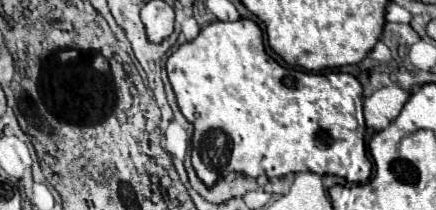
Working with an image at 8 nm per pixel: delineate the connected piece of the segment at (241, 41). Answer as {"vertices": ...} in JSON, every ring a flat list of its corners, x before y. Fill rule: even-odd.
{"vertices":[[239,19,233,23,223,23,223,21,215,21,207,27,201,29,201,33,191,41,181,45,169,59,167,59,167,77,169,83,175,91,177,103,181,113,193,123,195,131,191,137,191,157,193,157,193,167,199,175,199,179,211,187,219,177,237,171,243,173,247,177,259,177,259,175,267,175,267,177,283,177,287,173,299,173,299,171,313,171,319,175,337,175,347,179,349,183,365,183,371,177,371,161,367,159,365,131,366,125,363,114,363,89,361,83,349,75,349,73,309,73,309,71,297,71,297,69,287,69,281,67,275,59,271,59,265,53,265,45,263,45,263,33,259,29,259,25,255,21,249,19]]}

